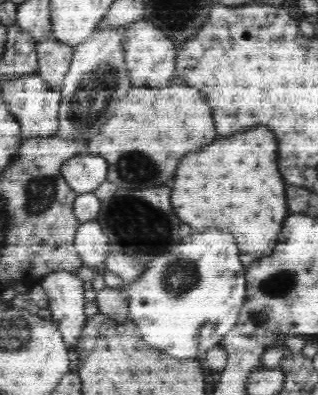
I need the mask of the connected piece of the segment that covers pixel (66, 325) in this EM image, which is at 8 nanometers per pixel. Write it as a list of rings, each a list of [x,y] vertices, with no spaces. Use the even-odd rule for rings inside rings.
[[[57,271],[44,275],[38,282],[48,296],[48,307],[67,347],[77,346],[87,316],[83,310],[83,292],[87,288],[75,273]]]

